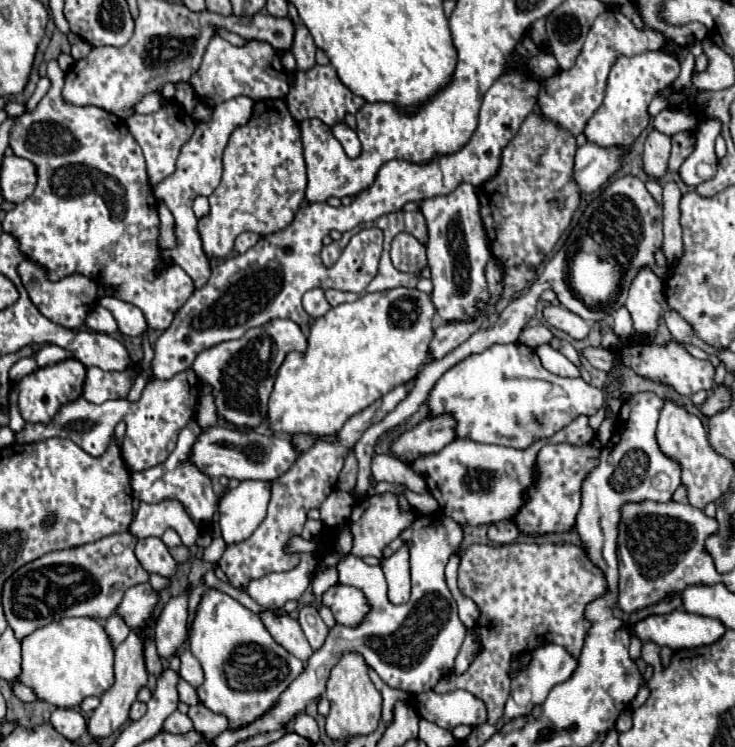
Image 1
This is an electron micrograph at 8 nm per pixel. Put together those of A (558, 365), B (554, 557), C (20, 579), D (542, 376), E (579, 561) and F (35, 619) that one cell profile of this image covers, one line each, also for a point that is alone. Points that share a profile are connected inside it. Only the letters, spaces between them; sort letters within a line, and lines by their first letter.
A
B E
C F
D

